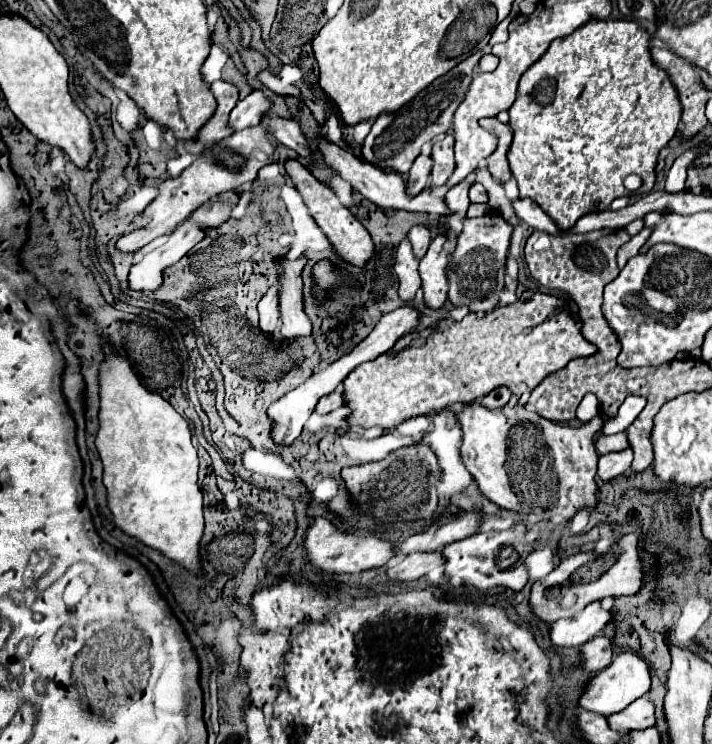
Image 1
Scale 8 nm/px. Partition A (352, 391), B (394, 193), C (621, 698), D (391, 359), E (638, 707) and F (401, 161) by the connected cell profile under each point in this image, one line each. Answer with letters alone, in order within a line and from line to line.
A D
B
C
E
F

